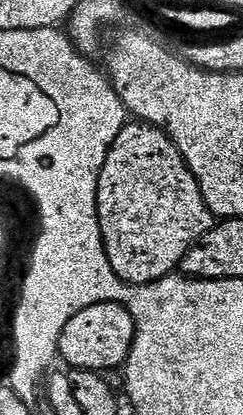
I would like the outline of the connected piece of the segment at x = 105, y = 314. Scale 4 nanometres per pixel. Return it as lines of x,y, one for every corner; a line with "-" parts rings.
103,302
95,306
87,306
87,310
79,310
67,326
63,326
63,334
59,338
57,352
73,370
82,372
104,373
113,368
121,368
135,338
135,322
129,311
121,304

